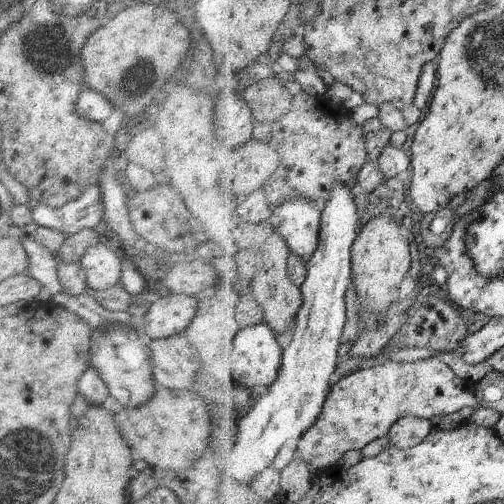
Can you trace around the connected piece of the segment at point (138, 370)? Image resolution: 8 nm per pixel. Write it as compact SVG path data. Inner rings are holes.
M117 325L108 331L96 332L91 342L89 364L98 371L112 398L115 398L124 408L142 406L156 392L152 374L151 350L149 346L144 346L138 337L138 330L128 325Z

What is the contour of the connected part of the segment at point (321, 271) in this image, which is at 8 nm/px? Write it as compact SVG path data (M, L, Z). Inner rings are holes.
M341 181L336 185L334 192L332 193L332 198L330 201L324 205L323 211L323 221L321 226L321 245L318 247L317 253L313 256L313 259L309 262L309 275L306 279L306 282L303 284L303 295L305 298L305 305L302 307L302 310L299 312L299 317L297 318L297 326L295 328L295 335L291 345L285 350L284 362L281 368L281 373L279 379L276 381L276 384L273 384L269 389L266 389L262 392L258 392L252 396L243 398L242 407L243 414L239 423L239 433L237 444L232 453L232 465L230 465L230 458L224 458L224 465L221 466L223 473L233 473L236 474L222 474L222 475L234 475L236 476L236 480L240 482L244 482L244 484L252 484L255 482L255 478L261 475L263 472L266 472L272 464L274 464L274 460L276 460L276 456L281 453L281 450L285 448L290 442L300 441L300 439L306 434L306 431L309 431L312 426L318 422L318 419L321 417L322 411L325 409L326 401L329 400L329 396L331 395L331 390L334 387L333 384L333 376L334 373L338 370L339 360L340 360L340 344L342 344L342 338L344 338L344 328L346 328L346 324L348 324L348 302L346 302L346 294L348 294L348 288L353 284L353 246L357 241L358 235L356 234L356 229L361 228L361 214L360 207L357 203L357 194L353 187L350 187L348 183L344 183Z

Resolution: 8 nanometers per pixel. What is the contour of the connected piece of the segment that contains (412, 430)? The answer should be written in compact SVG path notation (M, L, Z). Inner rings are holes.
M410 415L398 421L390 431L390 447L411 449L422 444L435 429L433 419Z

